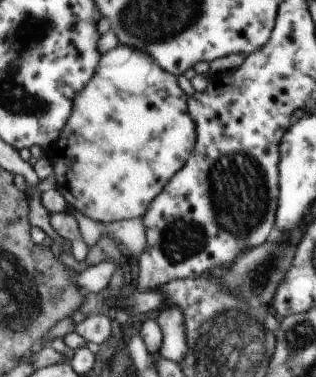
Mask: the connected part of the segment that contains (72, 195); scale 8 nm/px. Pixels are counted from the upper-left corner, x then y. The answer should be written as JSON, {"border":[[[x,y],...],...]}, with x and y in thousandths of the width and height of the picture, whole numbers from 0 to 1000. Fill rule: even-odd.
{"border":[[[377,117],[320,151],[307,194],[278,218],[269,236],[244,252],[237,268],[231,268],[231,289],[244,300],[228,300],[218,332],[206,332],[206,353],[190,355],[184,374],[168,390],[168,406],[190,403],[209,422],[209,435],[218,443],[212,459],[206,459],[206,475],[212,480],[177,496],[190,517],[225,552],[247,557],[288,584],[297,584],[313,602],[459,573],[484,528],[509,512],[509,501],[528,491],[535,475],[579,443],[579,432],[592,427],[598,406],[604,406],[617,387],[617,332],[611,332],[611,321],[604,321],[604,310],[592,300],[592,257],[579,252],[579,236],[566,225],[560,202],[532,194],[478,146],[456,141],[456,135],[424,130],[418,122]]]}

